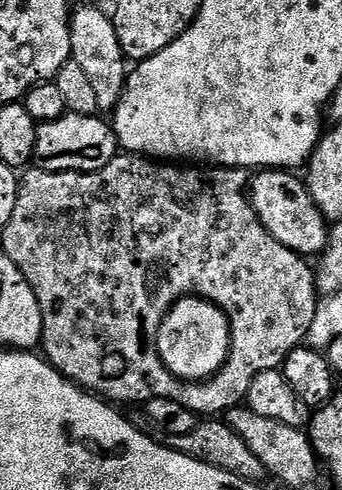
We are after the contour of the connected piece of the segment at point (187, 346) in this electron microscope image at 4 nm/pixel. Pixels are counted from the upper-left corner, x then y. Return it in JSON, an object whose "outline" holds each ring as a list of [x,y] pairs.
{"outline":[[[183,297],[175,303],[158,332],[158,354],[168,372],[182,381],[197,383],[221,373],[231,346],[230,318],[219,305],[200,297]]]}

